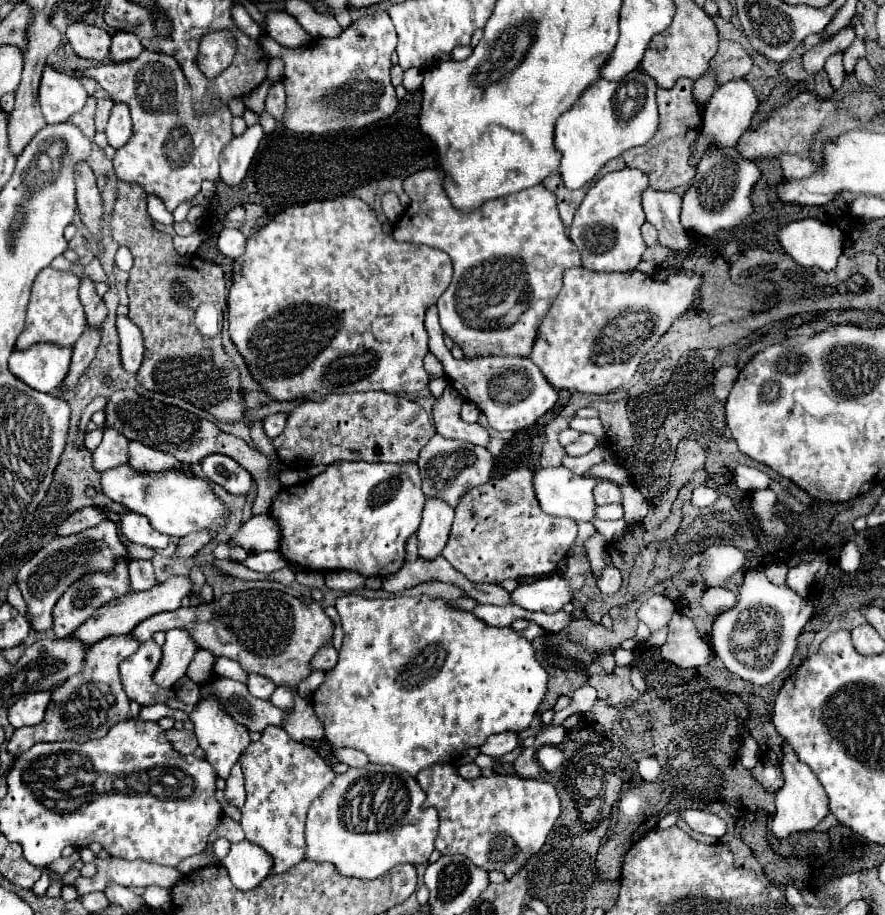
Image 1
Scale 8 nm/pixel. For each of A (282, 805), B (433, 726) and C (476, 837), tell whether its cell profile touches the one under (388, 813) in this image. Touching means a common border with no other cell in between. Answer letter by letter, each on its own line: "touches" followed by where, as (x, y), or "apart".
A: touches (306, 815)
B: touches (394, 766)
C: touches (429, 807)

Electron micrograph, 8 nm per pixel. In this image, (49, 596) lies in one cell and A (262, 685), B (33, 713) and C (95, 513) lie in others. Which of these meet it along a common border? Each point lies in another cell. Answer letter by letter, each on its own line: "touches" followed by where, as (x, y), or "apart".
A: apart
B: apart
C: touches (81, 530)

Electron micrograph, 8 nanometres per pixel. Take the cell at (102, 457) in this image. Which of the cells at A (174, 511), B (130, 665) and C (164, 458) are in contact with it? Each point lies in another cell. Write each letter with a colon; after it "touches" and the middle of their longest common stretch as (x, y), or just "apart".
A: touches (114, 467)
B: apart
C: touches (128, 451)

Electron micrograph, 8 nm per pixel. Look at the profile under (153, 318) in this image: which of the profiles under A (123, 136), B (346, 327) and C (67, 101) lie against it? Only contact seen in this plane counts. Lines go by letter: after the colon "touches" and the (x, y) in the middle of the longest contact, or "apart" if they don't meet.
A: apart
B: touches (227, 303)
C: apart

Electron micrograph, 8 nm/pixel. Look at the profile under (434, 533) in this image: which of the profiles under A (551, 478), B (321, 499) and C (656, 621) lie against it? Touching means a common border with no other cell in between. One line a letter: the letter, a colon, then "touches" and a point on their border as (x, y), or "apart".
A: apart
B: touches (421, 516)
C: apart

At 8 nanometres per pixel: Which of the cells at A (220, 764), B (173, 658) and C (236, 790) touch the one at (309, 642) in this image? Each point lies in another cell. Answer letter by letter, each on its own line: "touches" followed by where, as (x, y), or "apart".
A: apart
B: touches (189, 631)
C: apart

